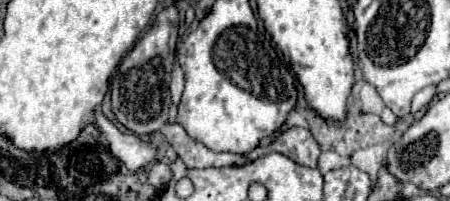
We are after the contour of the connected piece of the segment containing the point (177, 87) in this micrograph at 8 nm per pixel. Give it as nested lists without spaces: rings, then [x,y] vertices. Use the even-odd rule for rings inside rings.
[[[175,61],[173,64],[173,74],[171,84],[169,85],[169,91],[171,94],[171,100],[175,105],[178,105],[181,101],[182,93],[184,90],[184,74],[180,64]]]

